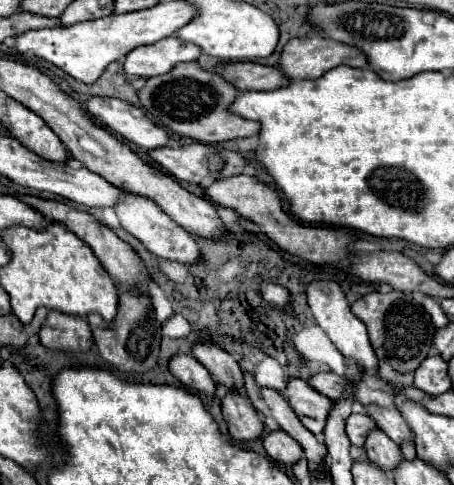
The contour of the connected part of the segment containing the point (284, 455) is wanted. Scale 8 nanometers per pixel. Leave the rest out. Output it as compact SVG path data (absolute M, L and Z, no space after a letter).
M281 429L265 435L263 437L263 447L269 453L269 457L279 465L293 467L303 457L301 445L295 439L291 439L287 433L283 433Z

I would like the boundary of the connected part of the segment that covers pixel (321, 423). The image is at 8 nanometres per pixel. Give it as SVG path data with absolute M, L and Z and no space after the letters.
M291 379L283 393L285 393L285 397L289 397L289 403L295 409L301 423L315 435L323 433L327 417L333 407L333 401L329 397L321 395L319 391L315 391L303 379Z

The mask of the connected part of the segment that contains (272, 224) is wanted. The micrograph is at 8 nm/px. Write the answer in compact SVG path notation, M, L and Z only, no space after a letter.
M235 175L235 177L227 177L227 179L217 179L211 185L203 185L203 193L217 205L221 207L229 207L233 211L237 211L241 217L257 223L261 227L261 231L273 239L281 249L299 255L311 263L333 263L333 265L341 265L347 267L349 265L349 251L347 245L353 241L351 235L343 233L343 231L335 231L335 229L315 229L315 227L305 227L301 223L297 223L293 217L289 217L283 211L283 205L279 201L279 195L269 189L265 183L257 181L255 177L249 175Z

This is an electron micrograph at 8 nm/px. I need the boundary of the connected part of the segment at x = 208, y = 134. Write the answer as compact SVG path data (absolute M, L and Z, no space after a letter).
M193 63L175 65L169 73L147 79L145 87L139 89L137 95L145 111L155 121L181 137L191 137L201 143L221 143L237 137L251 137L259 131L259 123L247 121L227 111L229 103L237 97L237 89L223 81L223 77L203 71Z

